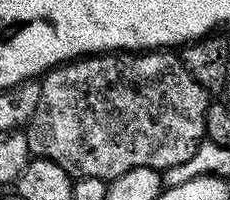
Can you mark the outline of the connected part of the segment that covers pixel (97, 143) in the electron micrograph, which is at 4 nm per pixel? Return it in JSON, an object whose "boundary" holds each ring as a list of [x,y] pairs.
{"boundary":[[[116,51],[74,58],[42,74],[39,98],[25,132],[35,157],[44,157],[72,178],[96,177],[111,182],[137,167],[175,169],[194,158],[205,141],[205,111],[209,93],[185,71],[183,60],[171,51]]]}

